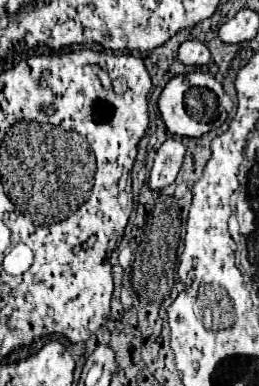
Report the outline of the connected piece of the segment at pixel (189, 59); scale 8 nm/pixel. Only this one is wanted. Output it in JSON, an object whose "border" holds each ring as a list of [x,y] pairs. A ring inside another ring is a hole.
{"border":[[[185,41],[179,47],[179,61],[185,65],[201,67],[211,61],[211,53],[209,53],[207,45],[203,45],[201,41]]]}

